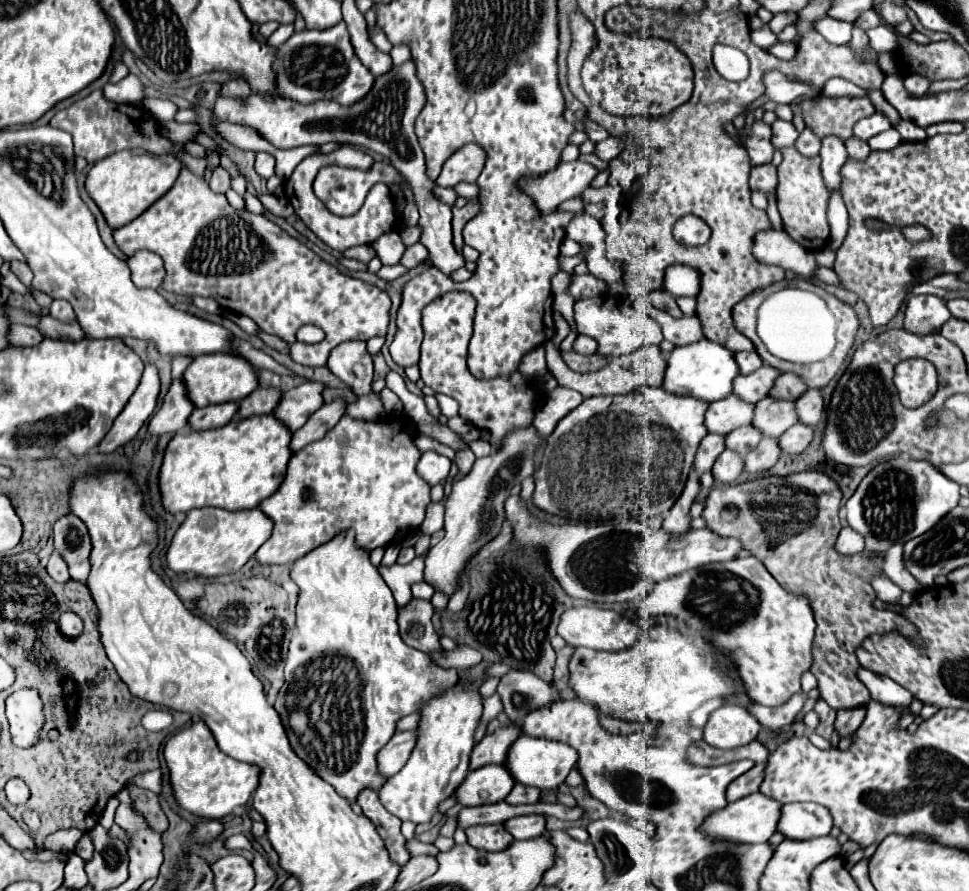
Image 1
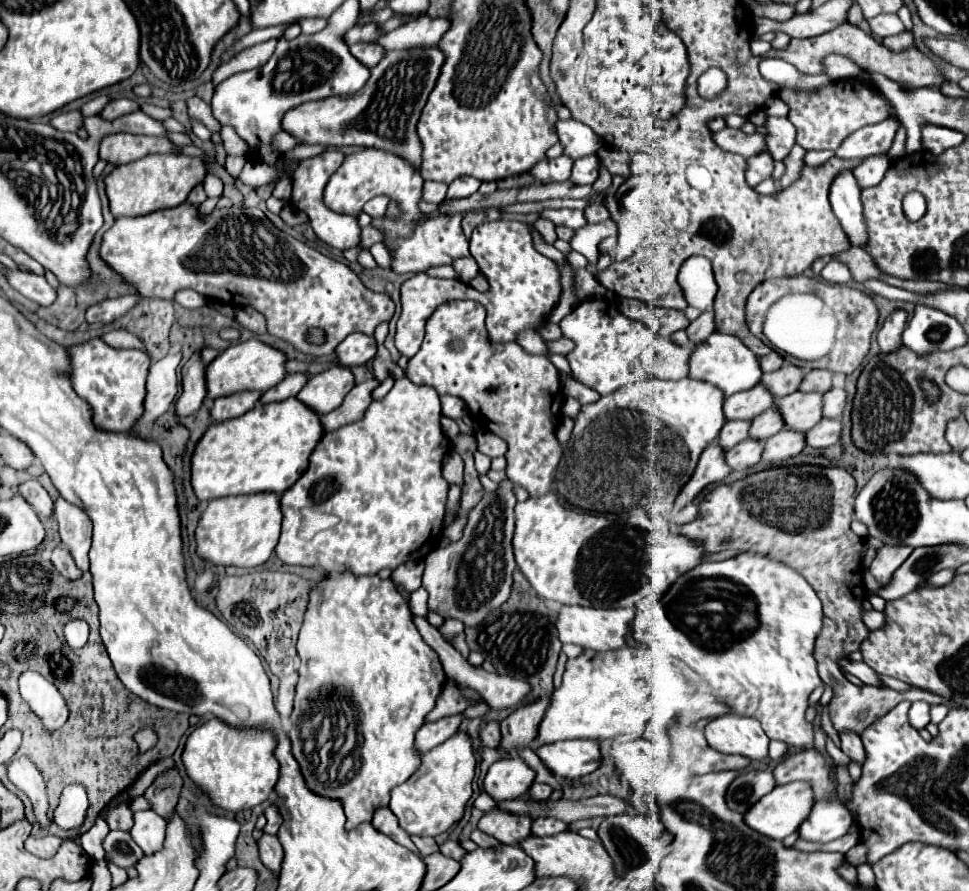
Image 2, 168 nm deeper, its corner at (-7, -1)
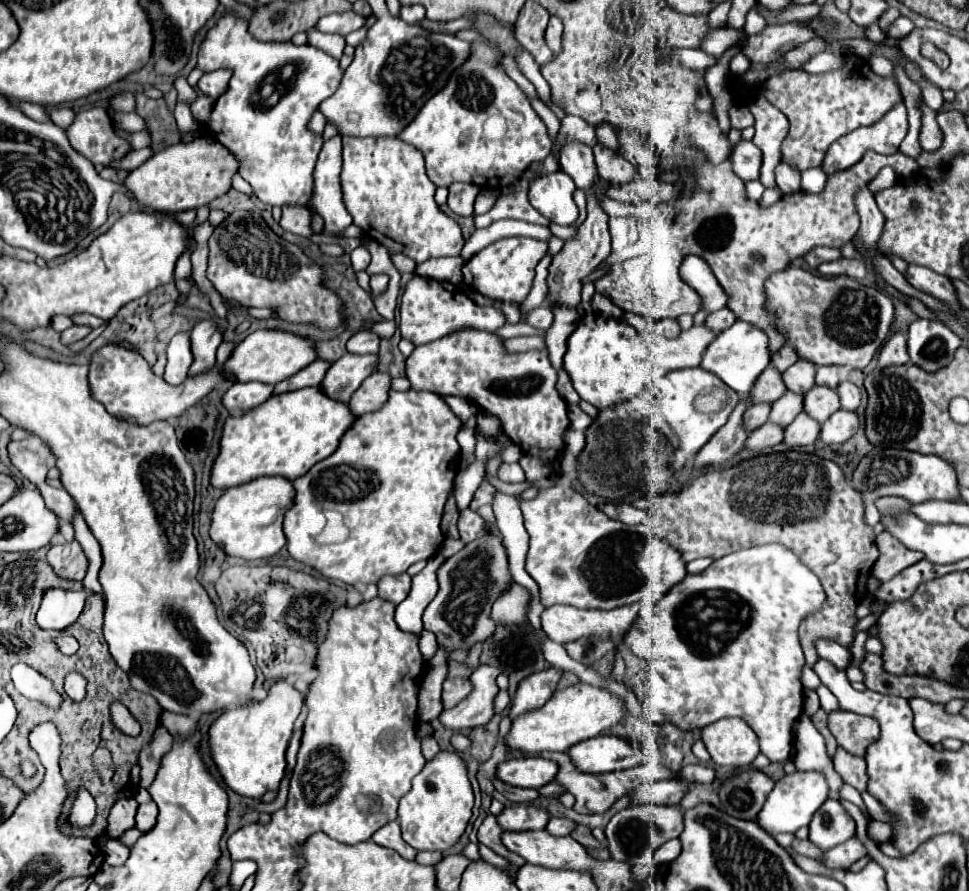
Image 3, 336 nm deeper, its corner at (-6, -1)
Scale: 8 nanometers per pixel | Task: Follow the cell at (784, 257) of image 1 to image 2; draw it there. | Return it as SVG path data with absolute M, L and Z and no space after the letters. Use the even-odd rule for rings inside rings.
M831 261L823 267L821 271L821 277L829 283L849 283L853 277L851 277L851 271L847 269L847 265L843 265L841 261Z

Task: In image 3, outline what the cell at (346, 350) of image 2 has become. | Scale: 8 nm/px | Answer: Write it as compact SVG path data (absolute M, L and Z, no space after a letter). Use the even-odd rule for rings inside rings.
M358 331L346 343L346 349L354 355L376 355L380 337L374 331Z

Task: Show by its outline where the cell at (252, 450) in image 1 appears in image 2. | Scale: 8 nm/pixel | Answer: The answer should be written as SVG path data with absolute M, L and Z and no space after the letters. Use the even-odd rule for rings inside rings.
M297 397L281 403L259 403L245 415L213 423L205 431L191 459L191 485L199 501L261 491L281 495L305 473L309 455L323 433L321 417Z

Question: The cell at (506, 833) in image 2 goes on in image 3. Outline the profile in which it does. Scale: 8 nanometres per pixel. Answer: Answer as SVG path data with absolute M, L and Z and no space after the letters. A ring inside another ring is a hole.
M512 805L496 815L502 831L538 831L546 827L548 811L532 805Z

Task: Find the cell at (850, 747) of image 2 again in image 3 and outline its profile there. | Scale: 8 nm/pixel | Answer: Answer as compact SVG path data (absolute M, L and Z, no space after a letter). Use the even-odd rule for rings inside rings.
M838 747L836 755L834 755L834 769L840 773L844 783L856 787L858 791L866 789L868 775L866 775L866 761L864 761L864 757L852 755L846 749Z

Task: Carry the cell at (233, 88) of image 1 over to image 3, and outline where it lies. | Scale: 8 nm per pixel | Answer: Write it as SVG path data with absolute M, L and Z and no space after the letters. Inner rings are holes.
M226 11L226 15L208 31L198 53L198 69L214 71L220 67L232 69L234 75L226 93L218 97L212 109L212 121L208 125L210 135L240 157L240 175L252 185L262 203L270 207L282 207L286 203L308 207L312 193L312 171L322 147L322 137L310 133L306 123L316 111L318 103L338 89L344 77L344 69L340 67L338 59L310 45L294 45L292 41L258 41L248 33L248 23L238 21L238 17Z

